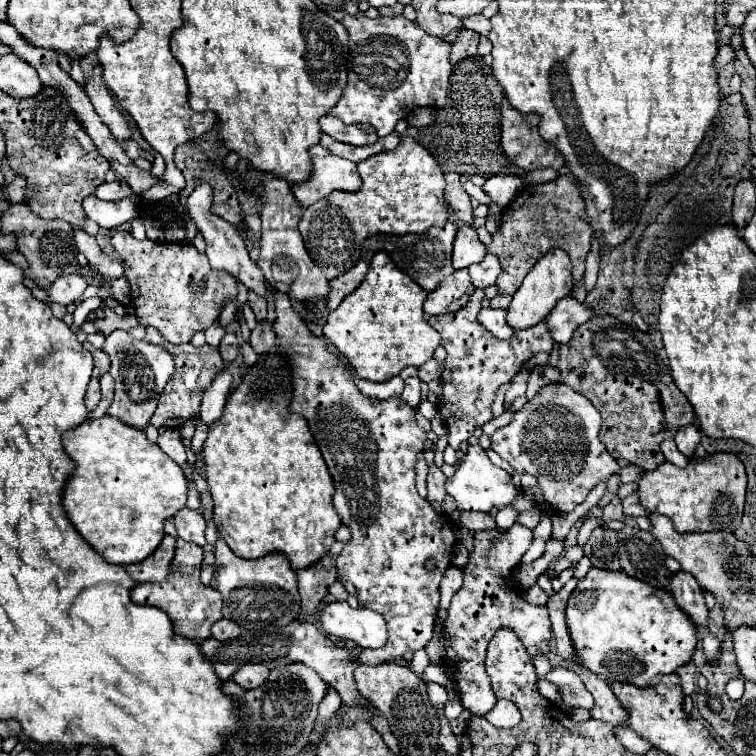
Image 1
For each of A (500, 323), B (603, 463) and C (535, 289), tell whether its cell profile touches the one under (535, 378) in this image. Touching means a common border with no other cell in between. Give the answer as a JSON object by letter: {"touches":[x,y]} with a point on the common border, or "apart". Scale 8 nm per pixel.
{"A":"apart","B":{"touches":[541,387]},"C":"apart"}

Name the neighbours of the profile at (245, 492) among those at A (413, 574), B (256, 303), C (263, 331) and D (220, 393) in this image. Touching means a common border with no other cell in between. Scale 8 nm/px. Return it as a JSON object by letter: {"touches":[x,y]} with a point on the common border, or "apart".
{"A":{"touches":[311,433]},"B":"apart","C":{"touches":[266,353]},"D":{"touches":[224,407]}}

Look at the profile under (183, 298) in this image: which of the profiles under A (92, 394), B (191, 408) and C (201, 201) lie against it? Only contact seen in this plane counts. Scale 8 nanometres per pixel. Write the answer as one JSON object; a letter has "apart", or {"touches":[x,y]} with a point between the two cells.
{"A":"apart","B":{"touches":[166,339]},"C":{"touches":[219,269]}}

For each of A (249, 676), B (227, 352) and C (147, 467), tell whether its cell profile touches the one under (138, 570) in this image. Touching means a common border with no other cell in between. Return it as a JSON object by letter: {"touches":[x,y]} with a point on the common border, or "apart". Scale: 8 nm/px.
{"A":"apart","B":"apart","C":{"touches":[147,555]}}

